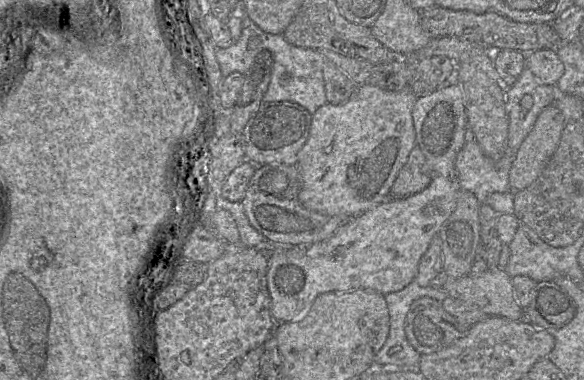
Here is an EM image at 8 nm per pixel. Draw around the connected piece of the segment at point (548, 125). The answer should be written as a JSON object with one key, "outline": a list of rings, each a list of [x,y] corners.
{"outline":[[[554,106],[545,107],[532,130],[519,147],[509,172],[509,184],[514,192],[531,185],[554,154],[565,119]]]}

